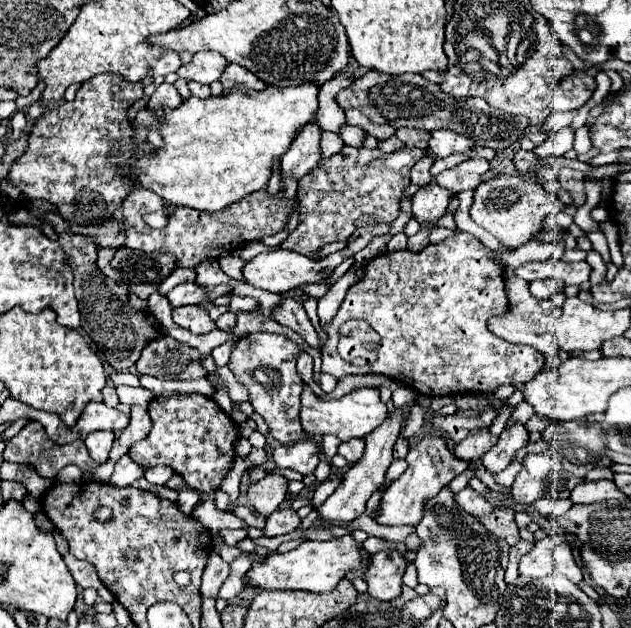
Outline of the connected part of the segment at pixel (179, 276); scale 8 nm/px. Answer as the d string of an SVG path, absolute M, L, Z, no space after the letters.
M176 267L166 279L164 279L164 283L160 285L160 293L162 295L166 295L170 289L174 289L176 285L180 285L185 282L195 282L196 280L196 269L195 268L182 268Z

